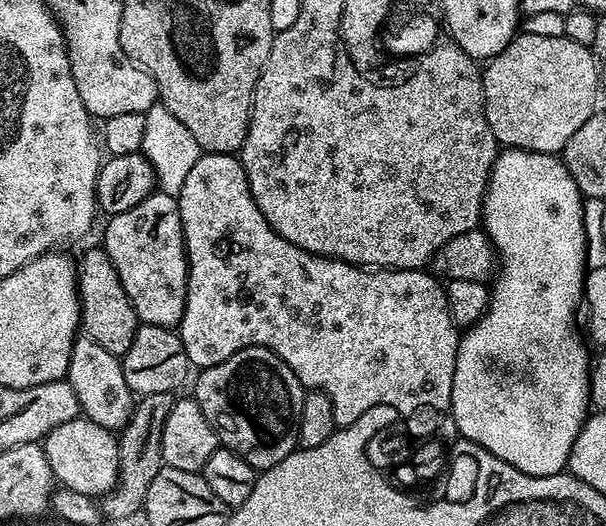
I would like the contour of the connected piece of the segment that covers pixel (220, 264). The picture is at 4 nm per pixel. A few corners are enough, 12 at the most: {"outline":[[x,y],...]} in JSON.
{"outline":[[232,153],[176,194],[201,371],[270,349],[335,426],[450,404],[426,269],[318,257]]}

